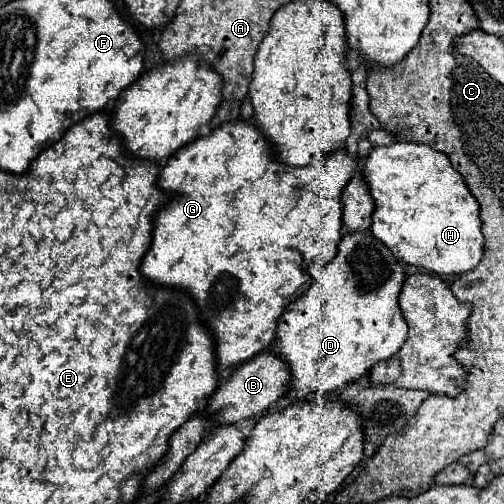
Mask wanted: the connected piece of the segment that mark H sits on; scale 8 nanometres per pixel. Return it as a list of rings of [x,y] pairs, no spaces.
[[[412,142],[374,146],[362,172],[374,200],[370,230],[394,258],[434,274],[464,274],[482,260],[480,206],[442,152]]]

